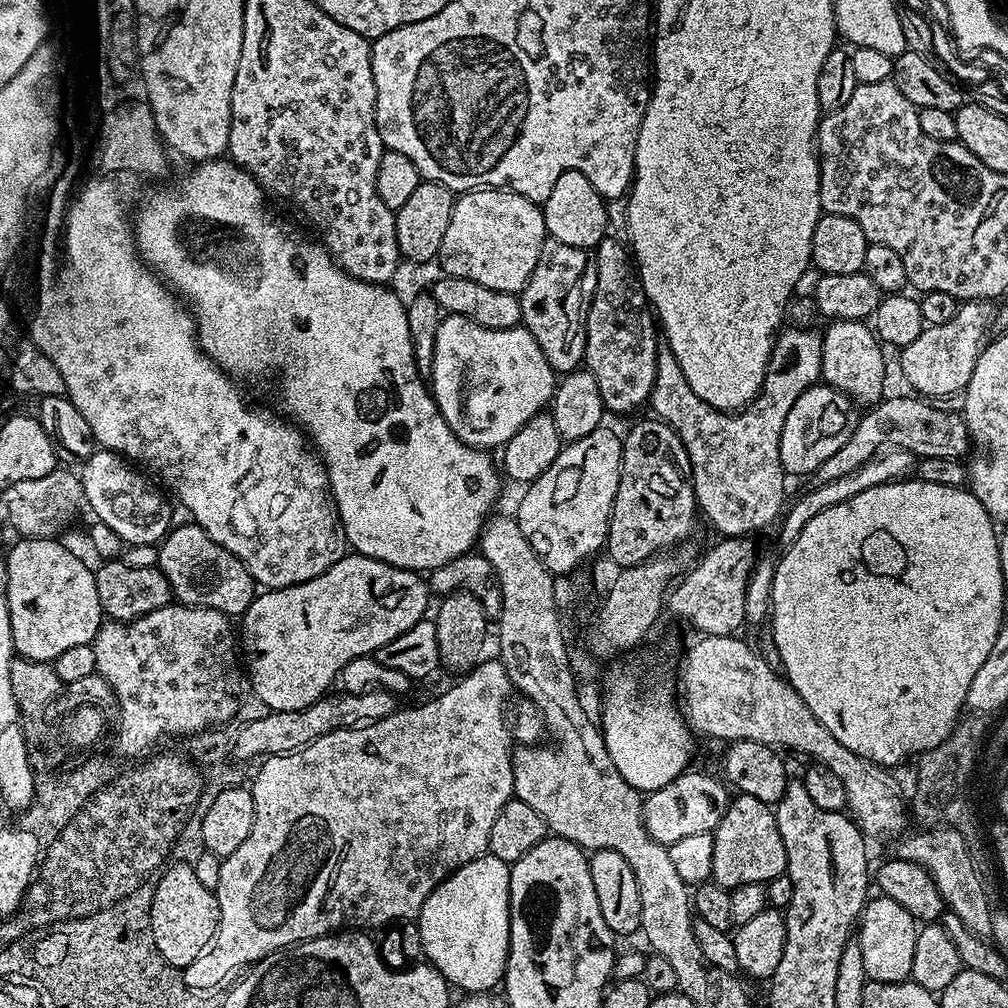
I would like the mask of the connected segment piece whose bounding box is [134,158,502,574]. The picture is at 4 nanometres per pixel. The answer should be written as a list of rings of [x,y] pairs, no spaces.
[[[231,159],[206,160],[189,168],[192,169],[177,182],[176,188],[167,188],[166,185],[160,184],[141,198],[140,205],[136,208],[136,216],[140,221],[135,221],[134,235],[144,263],[171,285],[195,313],[198,339],[203,352],[237,381],[264,380],[276,372],[277,378],[280,379],[280,400],[284,403],[283,415],[293,425],[299,426],[318,449],[318,455],[328,469],[328,485],[331,486],[332,496],[336,499],[336,509],[340,521],[344,524],[344,533],[349,545],[359,555],[421,574],[427,574],[438,566],[446,566],[446,562],[454,562],[459,556],[467,556],[477,547],[486,521],[493,515],[492,507],[495,506],[496,495],[500,492],[502,476],[497,465],[496,468],[492,465],[492,460],[488,457],[491,455],[485,449],[463,444],[454,434],[454,430],[450,430],[446,418],[442,418],[442,414],[436,409],[436,399],[432,397],[425,377],[416,368],[405,301],[400,301],[391,292],[391,287],[371,284],[345,272],[332,259],[323,243],[299,244],[298,241],[291,240],[280,229],[279,222],[272,220],[271,214],[268,213],[269,201],[260,183],[245,168],[232,163]]]

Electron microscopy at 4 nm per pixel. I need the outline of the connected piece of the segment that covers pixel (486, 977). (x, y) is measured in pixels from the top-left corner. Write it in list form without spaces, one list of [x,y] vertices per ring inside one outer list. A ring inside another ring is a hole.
[[[485,854],[448,873],[426,898],[418,917],[423,959],[440,971],[453,989],[491,993],[503,981],[510,938],[511,873],[502,858]]]

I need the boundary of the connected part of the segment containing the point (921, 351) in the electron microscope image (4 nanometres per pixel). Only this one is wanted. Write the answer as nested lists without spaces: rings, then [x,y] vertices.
[[[965,300],[957,307],[950,322],[927,325],[910,346],[902,349],[899,353],[900,372],[913,393],[924,398],[963,393],[989,335],[988,323],[994,320],[994,308],[991,307],[993,305],[986,300]]]

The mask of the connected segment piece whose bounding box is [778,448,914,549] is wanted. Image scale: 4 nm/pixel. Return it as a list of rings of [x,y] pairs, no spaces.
[[[885,448],[877,456],[870,458],[870,462],[858,466],[858,470],[845,474],[842,478],[834,478],[834,482],[824,482],[812,486],[809,492],[802,493],[793,504],[791,501],[787,505],[778,524],[778,529],[780,528],[779,547],[781,549],[789,548],[794,542],[794,538],[798,538],[798,534],[802,534],[802,526],[806,526],[806,522],[811,522],[816,515],[822,514],[822,510],[830,510],[830,506],[834,506],[838,502],[846,502],[850,498],[854,498],[854,494],[862,494],[862,490],[870,490],[874,486],[883,484],[894,484],[897,480],[905,479],[911,473],[908,472],[911,468],[913,471],[914,457],[911,452],[901,448]]]

